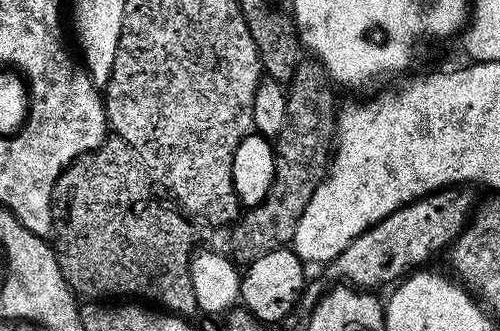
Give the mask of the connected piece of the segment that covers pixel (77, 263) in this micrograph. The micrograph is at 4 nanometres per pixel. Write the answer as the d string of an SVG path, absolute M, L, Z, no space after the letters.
M115 135L109 136L96 149L89 153L82 153L74 158L71 163L64 168L63 173L56 178L56 184L52 187L52 200L50 202L50 244L56 251L56 258L60 264L60 269L64 273L64 278L68 280L68 285L73 293L84 299L143 299L145 302L157 301L161 310L173 315L192 315L197 312L196 300L194 299L194 287L192 286L192 270L190 262L194 256L196 245L196 229L191 220L179 208L171 204L163 205L158 198L152 197L153 186L149 178L142 175L142 169L134 160L123 139Z

